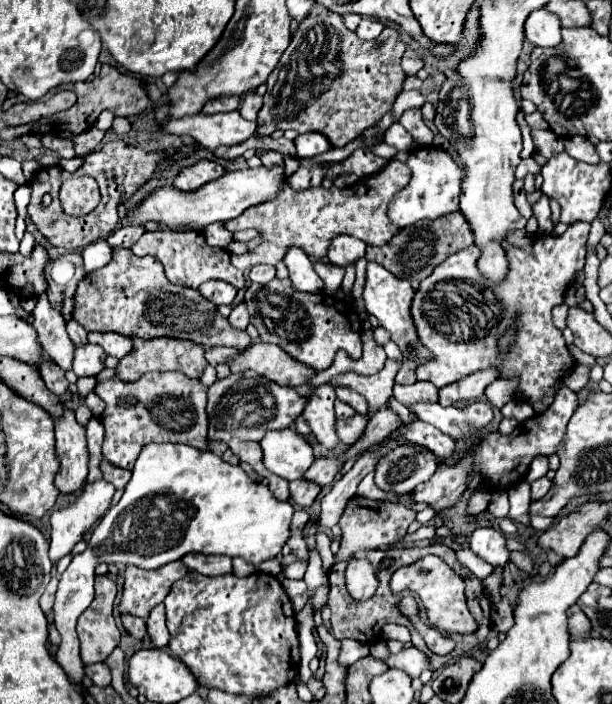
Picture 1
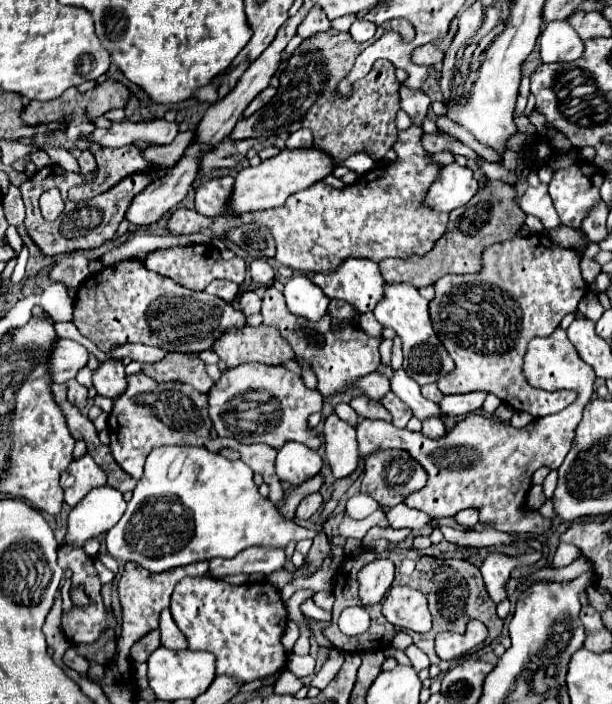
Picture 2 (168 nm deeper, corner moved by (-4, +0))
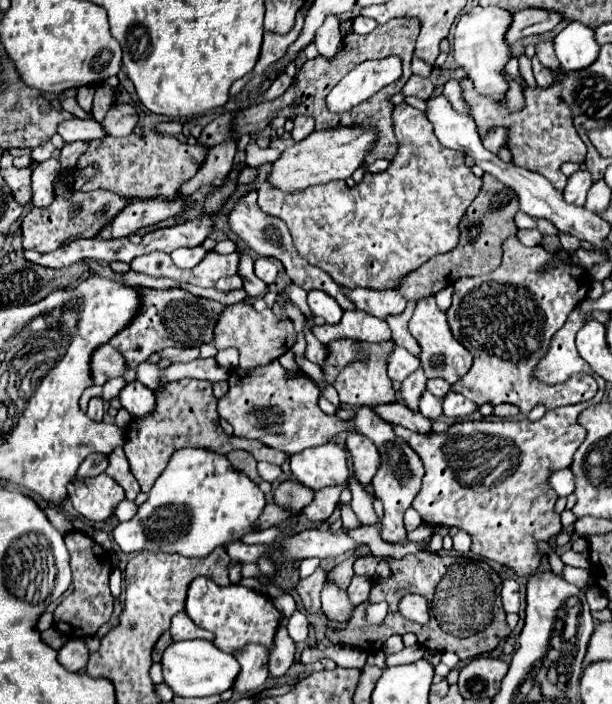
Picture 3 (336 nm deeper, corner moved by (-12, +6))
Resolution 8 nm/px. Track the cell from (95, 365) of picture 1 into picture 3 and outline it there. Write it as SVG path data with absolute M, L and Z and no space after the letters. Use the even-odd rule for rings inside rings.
M140 381L128 383L126 389L122 389L122 393L120 393L120 403L136 419L150 415L150 411L156 407L154 399L156 399L156 395L152 391L148 391L148 387L144 387Z

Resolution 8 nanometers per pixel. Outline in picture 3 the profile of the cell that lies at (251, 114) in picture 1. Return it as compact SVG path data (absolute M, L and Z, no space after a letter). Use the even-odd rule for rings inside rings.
M282 71L282 73L274 79L274 83L266 89L264 99L276 99L276 97L280 97L280 95L290 87L290 83L292 83L292 79Z

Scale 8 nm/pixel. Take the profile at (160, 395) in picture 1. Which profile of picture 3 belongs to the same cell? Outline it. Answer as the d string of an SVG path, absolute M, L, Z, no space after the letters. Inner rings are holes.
M180 379L164 389L156 391L156 411L144 419L132 419L126 431L126 457L130 459L130 471L138 479L144 493L152 489L152 483L160 477L160 471L168 465L168 459L174 451L184 447L206 447L208 451L228 455L232 449L242 449L254 455L256 461L268 461L274 465L282 465L286 455L282 451L270 449L258 441L248 441L240 437L226 435L220 427L220 417L216 411L216 397L212 395L210 381L198 379Z

